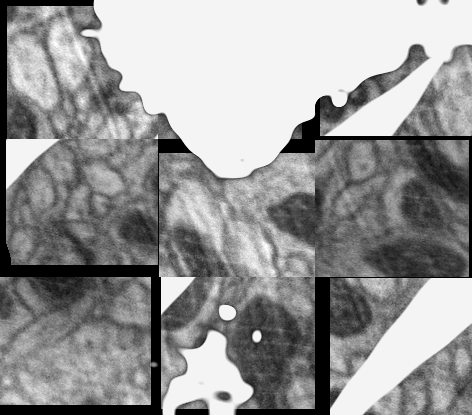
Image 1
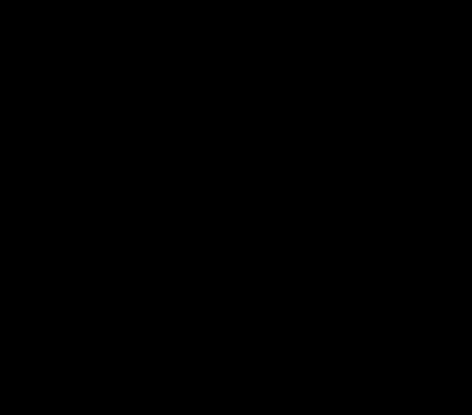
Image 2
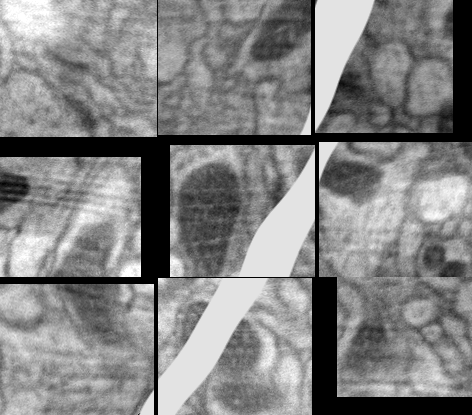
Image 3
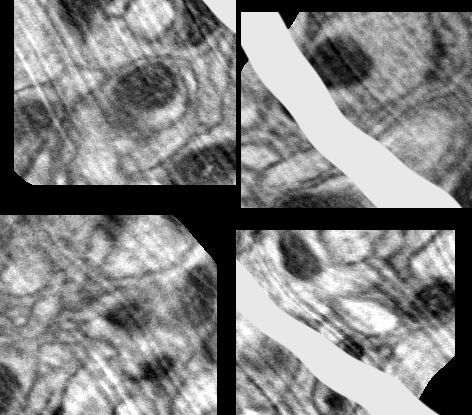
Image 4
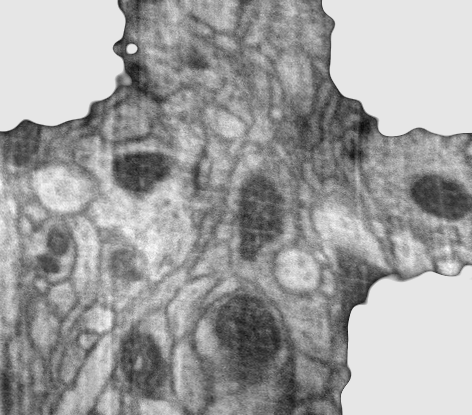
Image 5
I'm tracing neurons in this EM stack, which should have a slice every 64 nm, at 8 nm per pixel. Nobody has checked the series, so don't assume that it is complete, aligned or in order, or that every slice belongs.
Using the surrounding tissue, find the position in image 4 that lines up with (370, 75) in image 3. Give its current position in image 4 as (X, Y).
(183, 383)

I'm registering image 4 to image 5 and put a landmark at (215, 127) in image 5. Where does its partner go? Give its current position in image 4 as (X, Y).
(69, 364)

